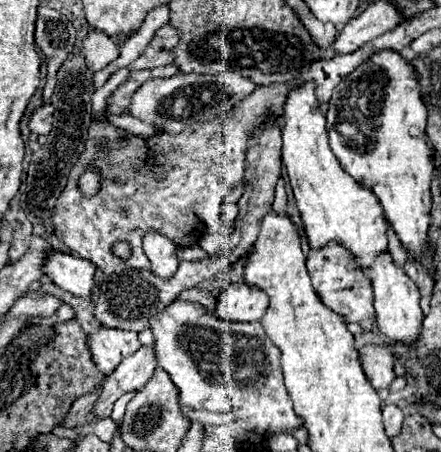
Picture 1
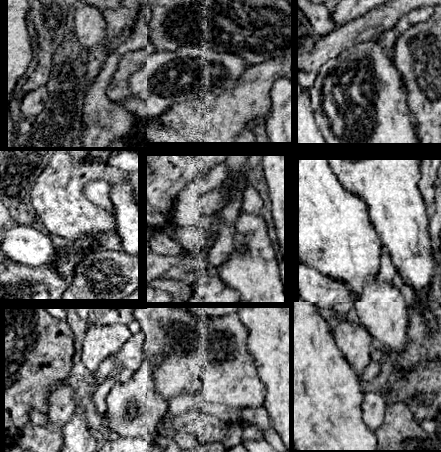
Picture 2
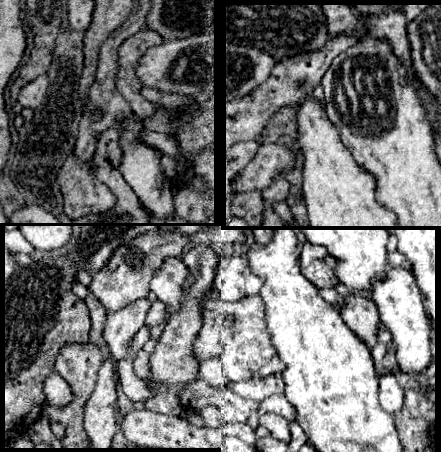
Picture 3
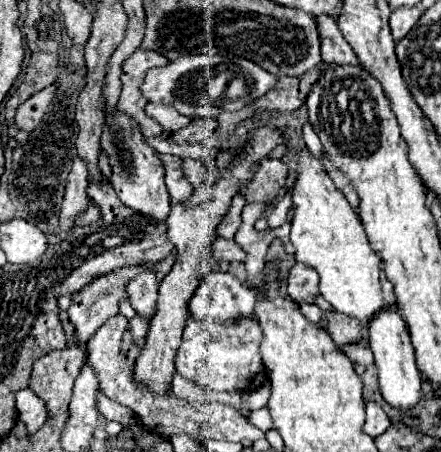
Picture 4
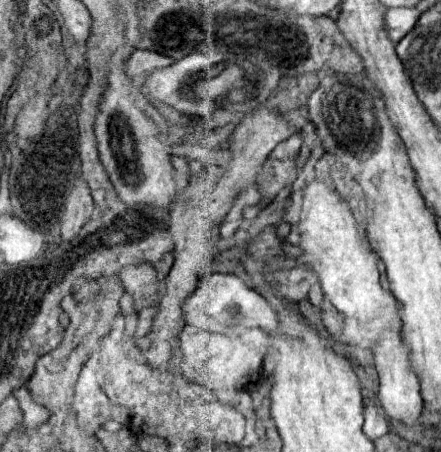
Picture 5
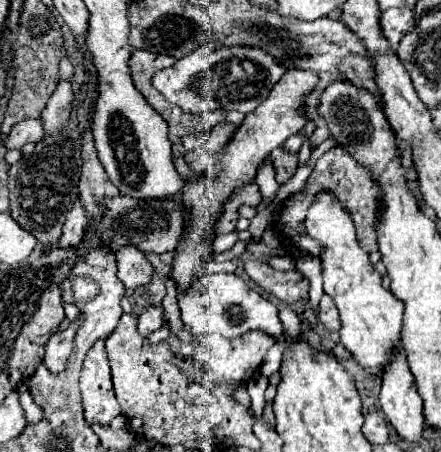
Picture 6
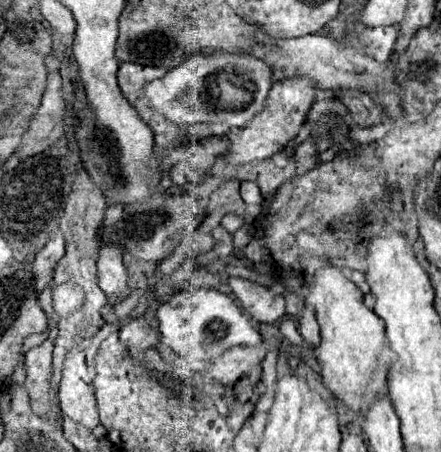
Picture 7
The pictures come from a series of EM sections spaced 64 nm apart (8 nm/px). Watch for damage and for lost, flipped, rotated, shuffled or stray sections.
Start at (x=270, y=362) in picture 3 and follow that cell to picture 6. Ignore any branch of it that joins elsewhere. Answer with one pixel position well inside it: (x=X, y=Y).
(x=228, y=362)

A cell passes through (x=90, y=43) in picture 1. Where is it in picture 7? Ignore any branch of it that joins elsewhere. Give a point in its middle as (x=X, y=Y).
(x=51, y=8)

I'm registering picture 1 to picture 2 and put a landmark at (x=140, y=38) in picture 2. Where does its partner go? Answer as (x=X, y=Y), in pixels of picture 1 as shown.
(x=148, y=57)

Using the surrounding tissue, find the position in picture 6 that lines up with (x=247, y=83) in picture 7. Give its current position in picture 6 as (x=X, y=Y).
(x=260, y=68)

